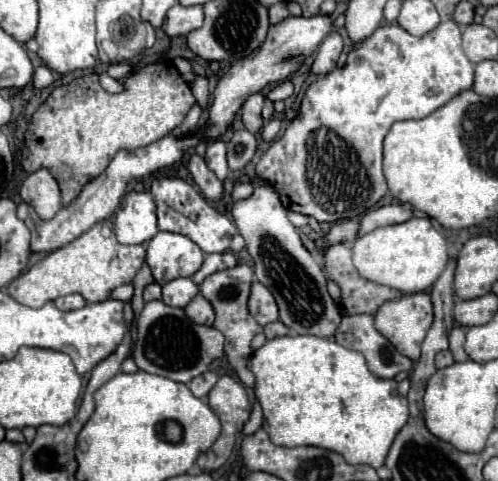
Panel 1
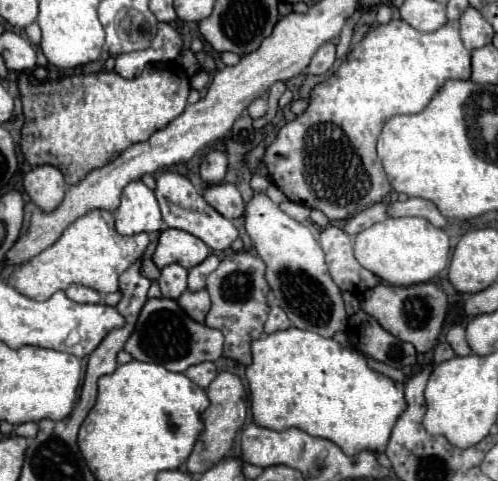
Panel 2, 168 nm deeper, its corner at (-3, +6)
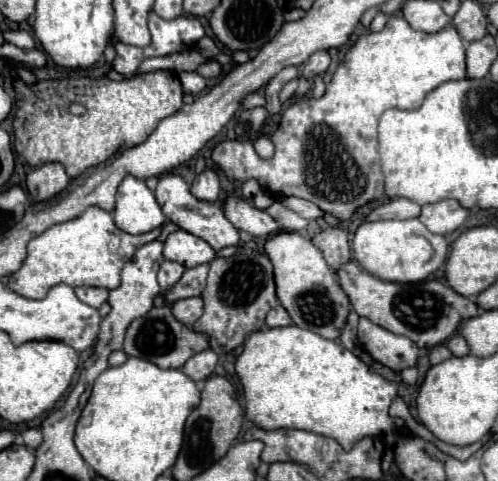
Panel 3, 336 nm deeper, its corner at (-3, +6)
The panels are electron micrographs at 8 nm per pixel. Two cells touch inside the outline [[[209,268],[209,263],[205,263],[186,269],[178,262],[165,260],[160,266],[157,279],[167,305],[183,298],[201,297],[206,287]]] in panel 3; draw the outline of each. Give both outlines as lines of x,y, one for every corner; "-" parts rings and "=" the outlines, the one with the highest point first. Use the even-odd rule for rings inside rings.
165,260
163,264
161,264
160,271
158,271
157,275
160,289
163,290
163,292
171,290
171,288
182,279
182,275
186,270
186,267
178,264
178,262
=
209,263
187,268
182,279
171,290
163,292
167,305
183,298
201,297
202,291
206,287
209,268

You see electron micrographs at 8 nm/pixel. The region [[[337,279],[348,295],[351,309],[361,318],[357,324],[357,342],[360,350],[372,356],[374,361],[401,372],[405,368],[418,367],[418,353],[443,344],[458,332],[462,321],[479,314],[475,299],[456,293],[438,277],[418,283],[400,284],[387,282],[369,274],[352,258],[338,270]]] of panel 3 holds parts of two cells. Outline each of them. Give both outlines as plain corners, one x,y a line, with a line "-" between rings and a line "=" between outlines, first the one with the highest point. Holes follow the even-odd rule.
353,258
342,265
336,275
342,290
348,295
351,309
358,316
368,318
394,334
410,338
420,351
445,343
458,332
463,320
478,315
480,311
475,299
461,296
444,280
438,282
438,277
408,284
387,282
369,274
=
361,317
358,321
357,342
360,350
393,372
399,373
405,368
419,366
416,360
421,351
413,340
387,331
368,318

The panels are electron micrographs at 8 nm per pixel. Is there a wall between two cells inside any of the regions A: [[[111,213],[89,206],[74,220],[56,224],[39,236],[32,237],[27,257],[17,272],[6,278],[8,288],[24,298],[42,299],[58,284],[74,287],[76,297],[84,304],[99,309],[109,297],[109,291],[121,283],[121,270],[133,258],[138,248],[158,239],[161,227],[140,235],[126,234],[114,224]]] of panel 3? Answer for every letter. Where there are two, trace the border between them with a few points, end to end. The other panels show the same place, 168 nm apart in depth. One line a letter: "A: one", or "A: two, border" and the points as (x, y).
A: two, border (74, 287), (95, 286), (103, 287), (108, 291)

